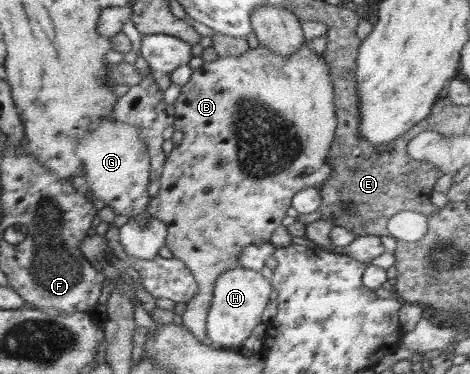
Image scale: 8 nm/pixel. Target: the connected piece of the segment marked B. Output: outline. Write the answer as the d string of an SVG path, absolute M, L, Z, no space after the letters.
M307 42L292 55L280 57L272 53L268 47L259 45L257 48L249 48L242 55L232 57L218 57L214 61L206 61L201 67L194 69L190 79L181 87L177 100L173 103L176 113L173 127L184 134L182 143L174 147L168 155L166 164L161 176L161 189L158 196L151 197L150 204L146 209L153 217L166 224L167 233L165 245L170 249L174 258L186 264L191 275L198 285L198 293L188 303L182 315L183 324L204 344L209 343L206 331L208 311L212 301L212 291L216 281L222 273L238 268L238 255L242 253L244 247L248 245L258 245L260 243L270 244L270 237L276 227L282 225L282 221L287 217L286 213L290 209L292 199L298 191L304 188L323 189L323 186L331 179L335 169L328 163L328 157L333 147L335 132L337 128L336 112L334 107L333 85L329 76L328 65L320 55L316 55Z

